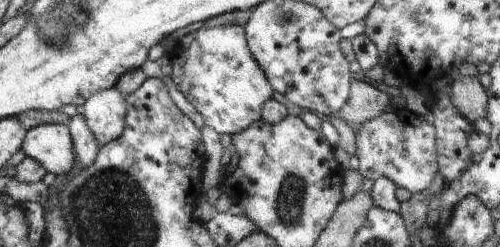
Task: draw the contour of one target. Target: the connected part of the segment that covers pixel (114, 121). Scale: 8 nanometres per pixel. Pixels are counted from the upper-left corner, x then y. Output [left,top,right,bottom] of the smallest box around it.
[83,86,128,148]

